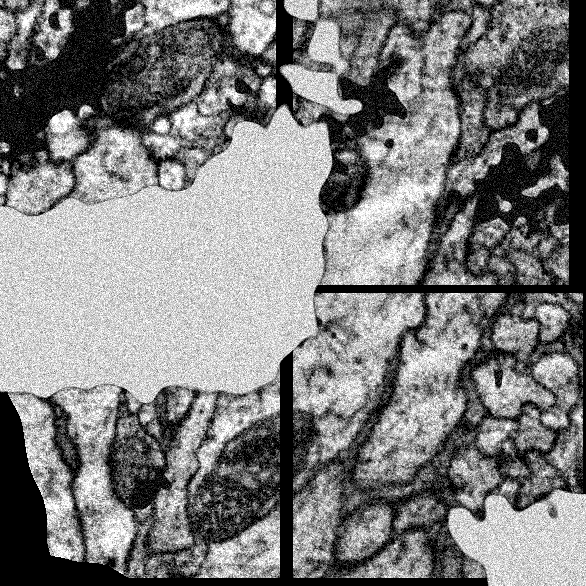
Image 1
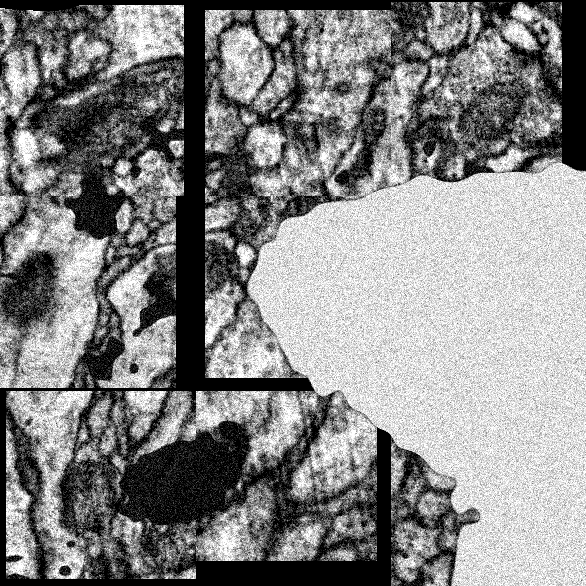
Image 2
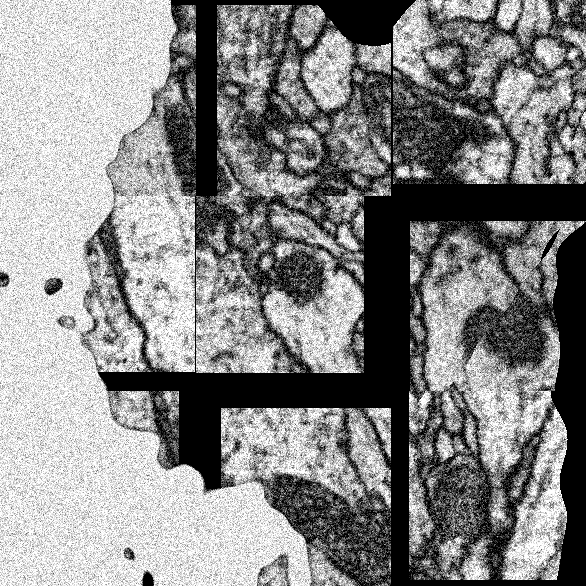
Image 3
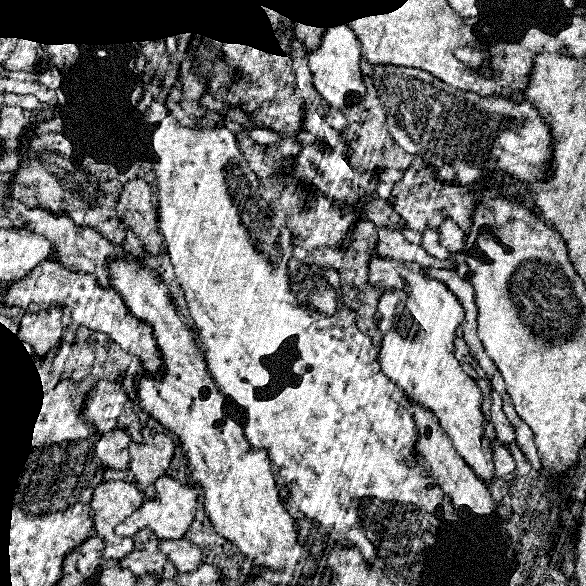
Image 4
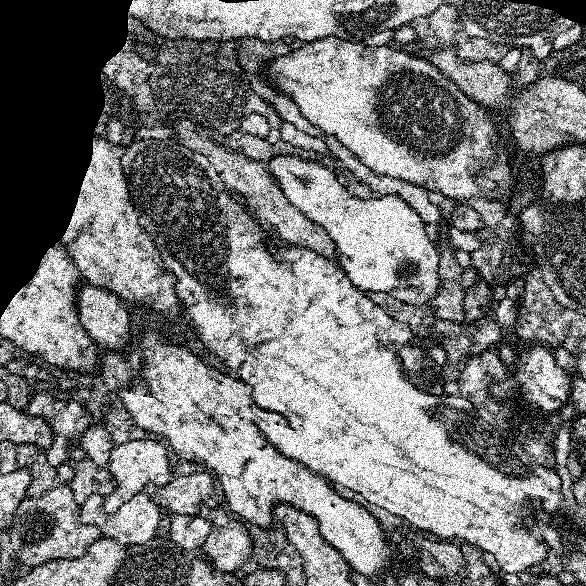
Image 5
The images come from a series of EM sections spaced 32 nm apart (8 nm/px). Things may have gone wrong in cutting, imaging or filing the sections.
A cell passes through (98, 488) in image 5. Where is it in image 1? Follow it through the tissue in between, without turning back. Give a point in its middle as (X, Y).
(531, 435)

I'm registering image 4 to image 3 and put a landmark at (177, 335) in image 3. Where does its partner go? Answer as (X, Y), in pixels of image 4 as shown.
(274, 408)

